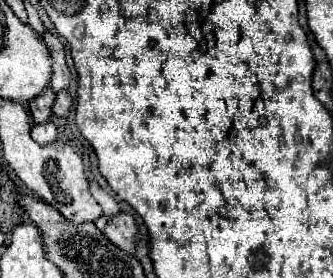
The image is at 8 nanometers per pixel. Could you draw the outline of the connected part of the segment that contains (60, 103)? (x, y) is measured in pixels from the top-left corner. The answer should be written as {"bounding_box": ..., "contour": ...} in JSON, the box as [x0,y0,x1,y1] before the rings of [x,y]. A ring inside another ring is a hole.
{"bounding_box":[51,91,71,117],"contour":[[[57,91],[55,95],[55,105],[51,107],[51,111],[57,115],[57,117],[67,117],[69,115],[69,109],[71,109],[71,95],[67,91]]]}

